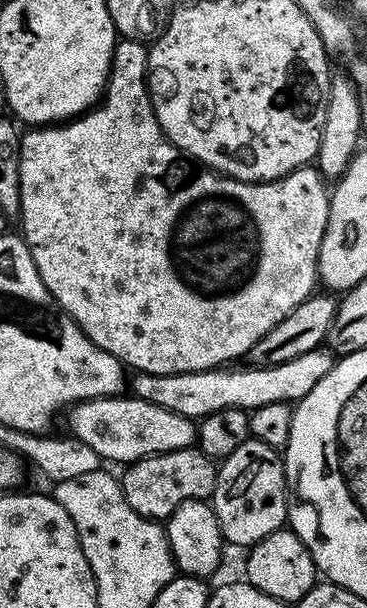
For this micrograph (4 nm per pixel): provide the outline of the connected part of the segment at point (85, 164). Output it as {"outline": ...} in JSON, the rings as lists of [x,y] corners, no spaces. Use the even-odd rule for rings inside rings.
{"outline":[[[118,40],[113,48],[113,66],[109,68],[109,81],[105,84],[101,100],[80,117],[55,125],[33,127],[22,136],[19,155],[20,232],[31,251],[31,259],[35,259],[39,279],[43,279],[47,291],[51,291],[57,306],[73,318],[95,347],[115,355],[122,365],[138,373],[203,373],[207,369],[236,362],[233,361],[236,357],[244,358],[259,339],[314,295],[319,285],[317,260],[323,231],[327,227],[330,190],[325,178],[313,167],[297,169],[277,181],[240,181],[224,173],[215,173],[208,167],[198,167],[165,138],[153,110],[153,101],[149,98],[148,76],[149,50],[146,42]]]}

